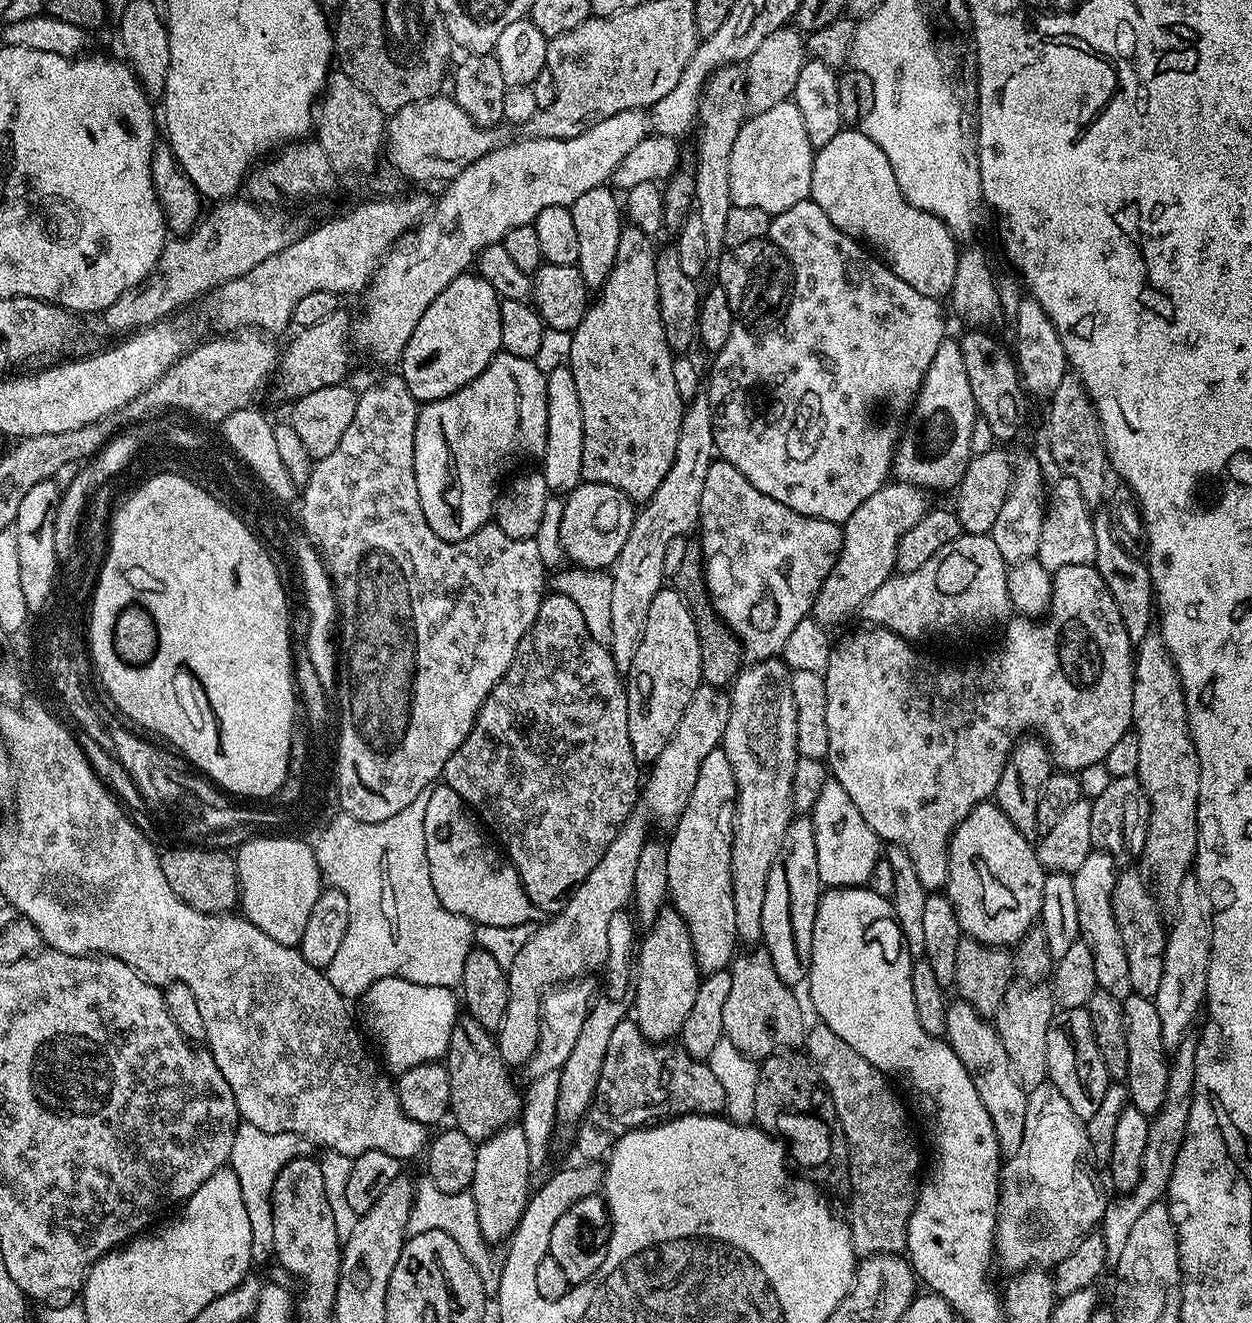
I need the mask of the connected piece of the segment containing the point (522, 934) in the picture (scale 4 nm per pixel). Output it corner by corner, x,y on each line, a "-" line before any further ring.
430,791
418,794
406,810
398,810
398,814
382,822
355,821
352,816
341,814
333,828
328,828
326,836
320,839
320,853
316,861
321,877
331,887
342,890
350,902
350,926
346,926
346,938
342,938
342,946
338,946
334,962
330,962
326,969
328,981
345,998
360,998
376,980
391,976
421,983
422,986
455,989
474,944
493,956
500,968
507,970
522,946
530,942
534,931
531,923
518,926
481,924
475,929
476,941
472,941
472,921
446,910
446,906
438,902
438,894
434,894
434,886
430,882
430,866
426,862
426,802
430,802

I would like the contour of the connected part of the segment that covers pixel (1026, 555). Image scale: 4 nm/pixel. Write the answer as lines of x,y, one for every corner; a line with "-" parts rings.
1017,455
1014,460
1012,485
1006,494
1006,502
1002,502
1002,510
998,510
998,518
990,533
1005,564
1011,566
1036,558
1038,542
1042,538
1045,507
1046,483
1044,484
1044,472
1040,469
1039,462
1032,456

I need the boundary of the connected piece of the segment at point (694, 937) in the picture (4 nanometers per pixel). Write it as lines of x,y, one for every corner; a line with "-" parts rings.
723,747
710,750
706,759
698,769
698,782
694,782
694,790
690,794
690,802
686,802
686,810
678,818
678,822
671,829
672,840
667,841
668,845
668,891
670,893
671,907
682,914
686,926
690,930
690,942
694,942
694,958
696,965
700,967
701,973
723,972
731,965
738,952
738,937
734,926
734,894
732,893
732,830
736,819
736,783
734,782
734,766
730,766
730,758
726,758

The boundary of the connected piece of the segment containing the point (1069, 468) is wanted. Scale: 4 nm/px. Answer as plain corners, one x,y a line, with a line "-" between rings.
1075,374
1064,376
1047,408
1048,452
1053,462
1061,468
1059,471
1063,475
1078,482
1082,498
1086,498
1089,507
1099,507
1106,496
1104,483
1110,477
1110,465
1104,452
1104,439
1100,436
1100,419
1096,416
1096,408
1080,377

